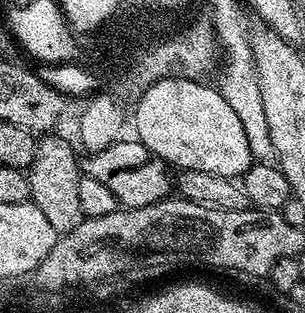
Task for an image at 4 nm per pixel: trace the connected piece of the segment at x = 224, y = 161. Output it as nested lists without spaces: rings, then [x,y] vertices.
[[[173,75],[153,81],[140,97],[136,105],[135,136],[155,157],[177,170],[193,169],[194,171],[210,171],[210,175],[222,175],[233,179],[243,178],[244,172],[254,164],[250,151],[250,143],[246,139],[246,127],[242,127],[242,119],[238,119],[234,107],[226,103],[219,88],[204,85],[203,80]]]

